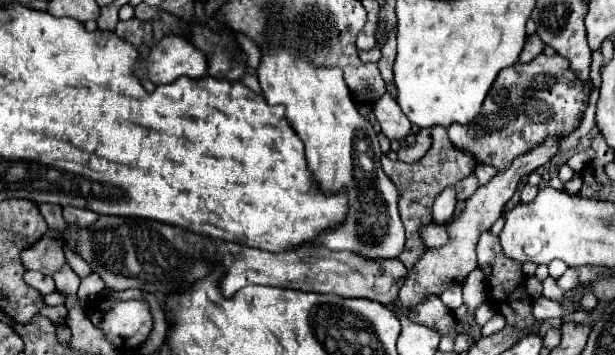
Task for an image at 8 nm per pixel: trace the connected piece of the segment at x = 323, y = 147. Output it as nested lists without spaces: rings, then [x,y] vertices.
[[[277,40],[263,52],[257,68],[263,96],[269,104],[283,104],[291,128],[305,144],[305,158],[313,182],[325,194],[347,192],[347,218],[337,228],[315,236],[311,246],[349,250],[367,260],[397,258],[405,248],[405,230],[397,210],[397,188],[381,168],[381,148],[373,126],[359,114],[351,90],[337,68],[315,68],[305,58],[291,54]]]

